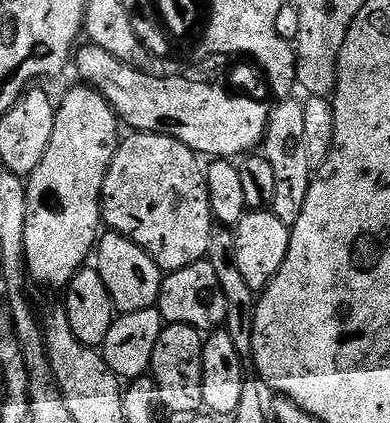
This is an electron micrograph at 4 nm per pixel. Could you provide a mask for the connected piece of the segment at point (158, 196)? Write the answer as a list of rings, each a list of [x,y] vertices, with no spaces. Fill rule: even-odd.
[[[133,132],[118,145],[115,156],[107,168],[101,193],[101,220],[112,233],[130,238],[155,260],[163,272],[187,268],[187,264],[202,261],[208,252],[208,241],[215,229],[209,193],[205,183],[203,162],[191,148],[166,134]]]

